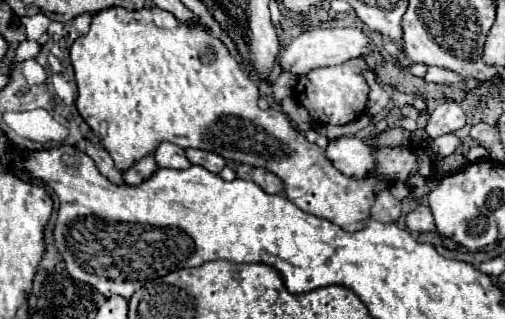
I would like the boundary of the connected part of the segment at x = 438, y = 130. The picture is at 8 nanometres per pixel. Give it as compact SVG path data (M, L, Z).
M436 108L436 111L430 115L426 133L436 139L446 133L454 133L466 125L466 115L461 108Z

